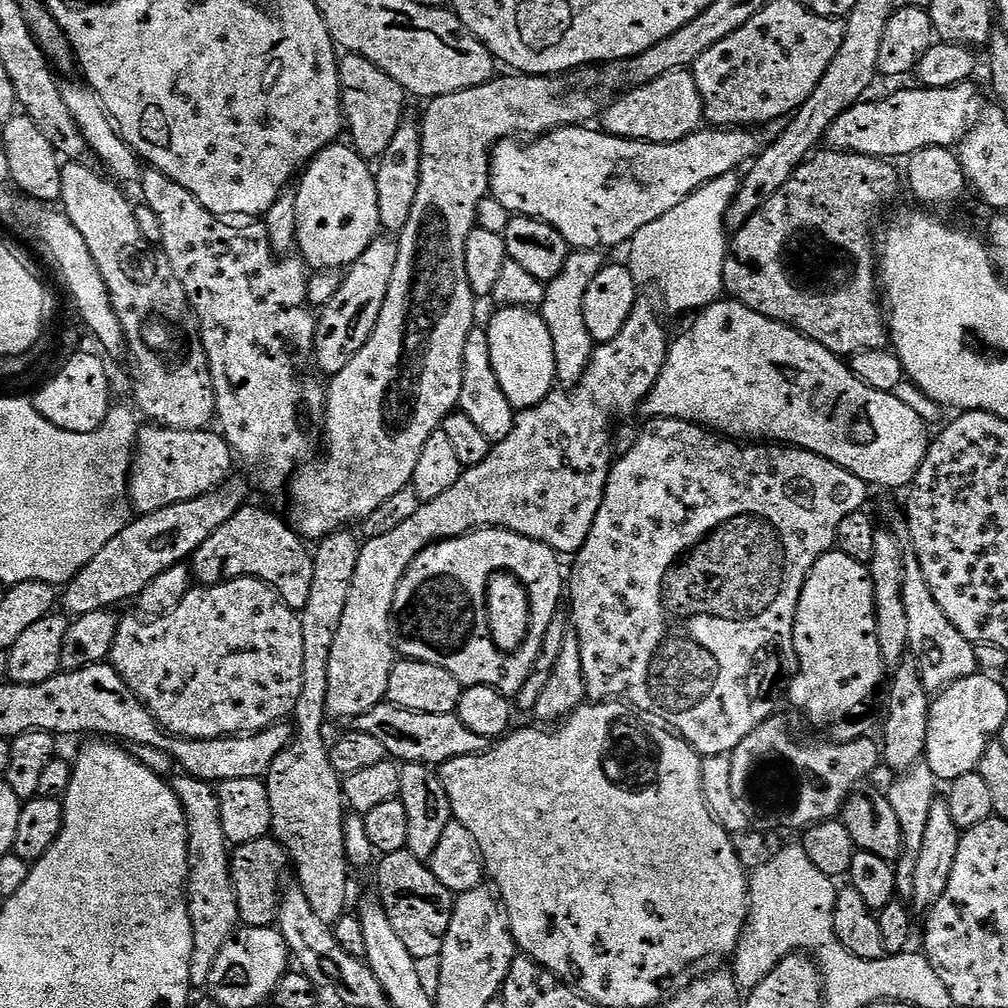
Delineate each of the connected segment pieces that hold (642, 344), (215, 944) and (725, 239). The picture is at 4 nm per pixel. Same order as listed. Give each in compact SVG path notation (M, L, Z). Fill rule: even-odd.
M644 294L637 295L634 306L630 310L630 318L626 318L626 326L622 326L622 330L618 334L614 334L614 338L610 338L610 342L596 344L593 347L592 357L582 374L582 378L571 390L554 390L549 396L542 398L542 402L538 402L538 406L519 409L516 412L516 425L512 427L510 434L506 434L506 438L495 441L490 454L486 454L486 458L482 458L482 462L478 462L478 466L463 469L458 482L454 482L454 486L450 486L450 490L438 494L438 498L423 501L420 509L405 524L396 527L391 534L383 534L382 537L370 537L361 543L360 553L358 554L358 567L354 570L354 582L350 586L350 598L346 598L346 610L342 613L342 626L338 626L338 634L334 637L334 646L330 649L330 686L326 690L326 706L328 707L329 717L333 721L335 719L344 720L344 722L351 721L353 716L366 714L366 710L385 703L388 687L390 686L390 670L395 666L398 659L398 636L394 631L394 598L398 594L398 586L402 582L406 570L412 565L414 558L418 554L422 554L422 550L426 550L432 544L437 544L440 540L453 540L455 536L464 536L466 533L478 528L504 528L508 532L516 532L520 536L542 542L557 554L565 554L564 552L575 554L579 552L594 526L594 518L598 518L598 510L602 506L604 491L612 473L614 463L614 455L612 456L612 427L615 426L616 419L623 412L632 412L635 408L637 411L647 400L650 390L654 390L654 386L658 382L658 374L662 374L662 366L666 366L669 347L670 335L668 336L663 322L660 321L660 312L656 309L655 302L650 297L644 296Z
M180 774L171 781L176 797L184 807L184 817L188 819L188 886L186 899L190 926L194 930L194 954L190 958L190 982L193 989L204 990L208 987L210 970L214 970L214 958L226 946L226 942L236 935L241 927L238 914L238 898L232 881L232 857L226 834L222 834L222 810L216 797L217 789L206 780L199 780L187 774Z
M735 171L706 182L694 190L686 202L662 214L662 218L650 222L650 226L642 226L642 230L632 236L627 249L628 273L637 282L656 280L661 294L668 299L670 311L699 309L721 299L724 292L724 260L728 256L730 243L726 217L740 182L741 177Z

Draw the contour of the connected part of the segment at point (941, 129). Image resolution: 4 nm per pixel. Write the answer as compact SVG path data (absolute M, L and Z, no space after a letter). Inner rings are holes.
M965 82L949 88L915 86L892 92L885 100L865 98L828 128L827 147L838 152L858 152L881 158L907 158L926 146L952 148L959 145L982 111L980 92L974 85Z

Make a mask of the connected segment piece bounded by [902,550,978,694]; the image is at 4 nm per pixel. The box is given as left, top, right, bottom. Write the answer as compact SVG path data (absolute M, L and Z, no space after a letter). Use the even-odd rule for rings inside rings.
M910 551L904 554L904 581L902 582L902 598L906 605L906 619L910 629L908 651L911 659L920 668L922 686L930 694L941 692L954 682L967 676L977 675L976 652L977 645L971 644L958 630L954 630L954 622L942 614L942 606L934 602L934 594L930 594L930 586L926 586L922 566L918 558Z

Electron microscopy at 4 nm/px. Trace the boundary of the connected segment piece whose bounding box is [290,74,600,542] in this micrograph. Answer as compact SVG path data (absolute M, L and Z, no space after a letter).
M503 74L487 80L482 86L474 86L466 90L458 90L454 94L445 96L435 96L433 100L427 101L424 112L424 120L419 121L420 137L422 138L422 166L420 167L420 181L418 182L418 194L414 198L414 210L410 210L410 222L406 222L404 231L399 233L398 262L394 266L394 278L390 278L389 293L386 294L385 305L382 306L381 316L378 318L377 326L358 354L354 354L354 359L350 361L350 366L342 370L338 375L331 377L327 385L328 394L328 415L324 417L324 435L326 447L323 449L321 464L312 462L297 471L290 481L292 488L292 520L290 527L297 536L308 542L319 542L327 538L330 534L347 529L348 524L363 522L367 517L377 510L386 498L398 494L398 490L409 487L414 474L414 466L418 466L418 458L422 455L422 446L426 446L426 438L434 434L443 425L449 412L453 411L460 403L460 391L462 390L462 366L464 365L464 351L466 350L466 338L471 334L476 316L477 297L472 295L472 287L466 278L466 238L470 238L473 228L477 227L476 211L480 208L480 203L484 200L484 195L490 192L490 177L492 166L490 157L492 149L500 140L507 140L515 137L516 132L532 132L528 134L543 134L553 128L571 128L573 126L584 126L600 112L600 96L592 89L592 84L588 80L568 80L567 75L557 74L555 76L526 76L523 74Z

